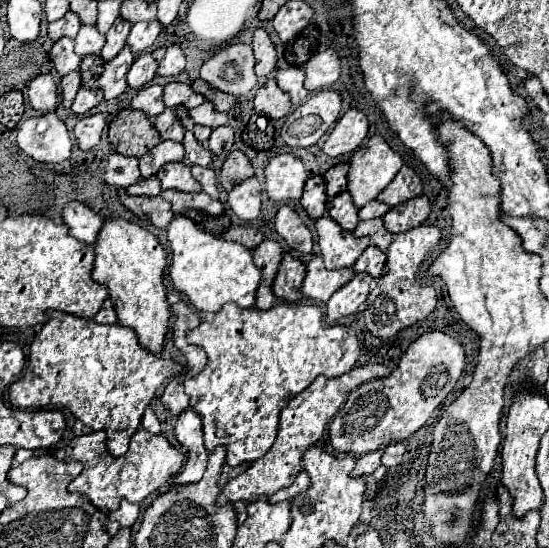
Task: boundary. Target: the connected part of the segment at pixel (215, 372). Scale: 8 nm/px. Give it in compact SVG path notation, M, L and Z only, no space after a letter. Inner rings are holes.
M226 304L210 322L202 322L198 328L188 330L186 340L204 348L208 354L208 364L204 370L192 378L186 378L192 388L192 408L202 416L204 446L208 450L214 450L218 444L226 446L226 462L230 466L254 462L264 456L274 444L280 410L318 374L328 378L342 376L354 368L360 356L356 332L344 324L324 326L320 308L312 304L276 304L270 310Z

